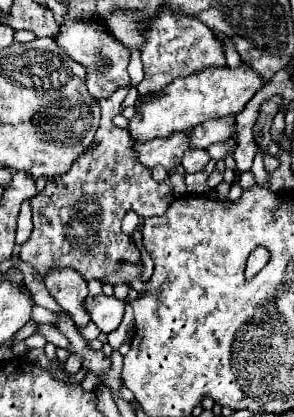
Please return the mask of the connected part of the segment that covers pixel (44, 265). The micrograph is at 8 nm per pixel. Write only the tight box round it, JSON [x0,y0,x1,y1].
[21,88,175,280]

